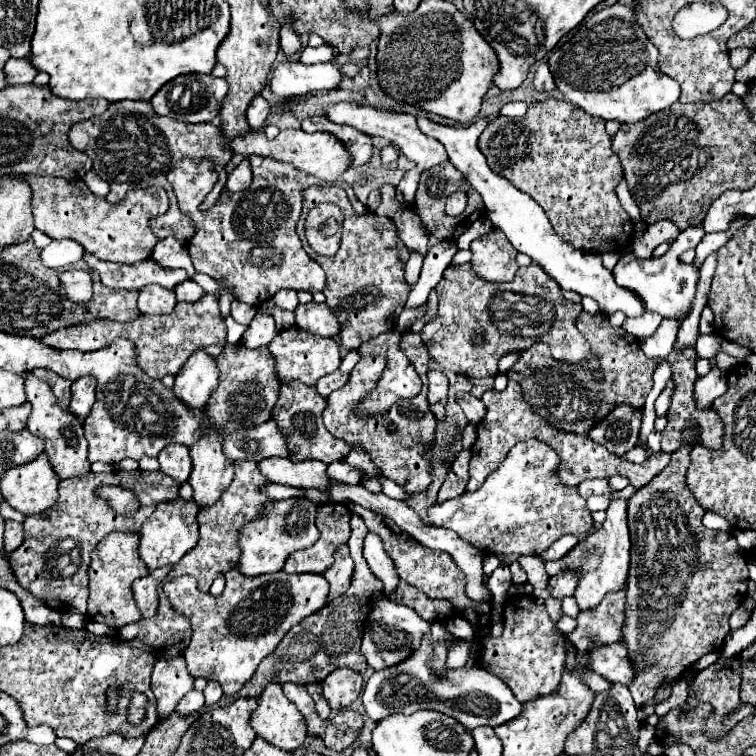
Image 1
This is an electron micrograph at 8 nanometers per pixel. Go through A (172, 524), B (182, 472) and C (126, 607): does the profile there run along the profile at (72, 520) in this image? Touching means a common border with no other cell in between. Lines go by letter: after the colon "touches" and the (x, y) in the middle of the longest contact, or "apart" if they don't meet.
A: touches (155, 509)
B: touches (170, 476)
C: touches (90, 561)

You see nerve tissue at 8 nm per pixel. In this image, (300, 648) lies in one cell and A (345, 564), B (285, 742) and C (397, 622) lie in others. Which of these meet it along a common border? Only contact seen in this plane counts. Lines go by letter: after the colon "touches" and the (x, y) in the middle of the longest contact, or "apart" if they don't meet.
A: touches (351, 575)
B: touches (267, 684)
C: touches (363, 628)

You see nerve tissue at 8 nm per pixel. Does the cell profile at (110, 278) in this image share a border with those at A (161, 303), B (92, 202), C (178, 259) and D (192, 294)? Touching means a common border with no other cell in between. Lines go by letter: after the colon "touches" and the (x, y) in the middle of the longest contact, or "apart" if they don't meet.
A: touches (157, 284)
B: touches (124, 262)
C: touches (168, 268)
D: touches (179, 283)

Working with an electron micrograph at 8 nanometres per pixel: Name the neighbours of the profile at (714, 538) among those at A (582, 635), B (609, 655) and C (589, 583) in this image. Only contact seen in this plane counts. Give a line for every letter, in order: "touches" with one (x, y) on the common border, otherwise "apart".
A: touches (624, 614)
B: touches (631, 662)
C: touches (630, 543)

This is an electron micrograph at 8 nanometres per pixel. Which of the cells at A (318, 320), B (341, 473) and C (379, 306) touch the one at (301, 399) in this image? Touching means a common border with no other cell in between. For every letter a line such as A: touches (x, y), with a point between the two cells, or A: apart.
A: apart
B: touches (336, 460)
C: apart

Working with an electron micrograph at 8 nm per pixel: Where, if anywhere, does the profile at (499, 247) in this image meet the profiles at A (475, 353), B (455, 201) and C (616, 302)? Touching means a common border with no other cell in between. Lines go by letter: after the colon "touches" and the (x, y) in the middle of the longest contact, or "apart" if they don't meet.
A: touches (491, 281)
B: apart
C: touches (507, 238)

